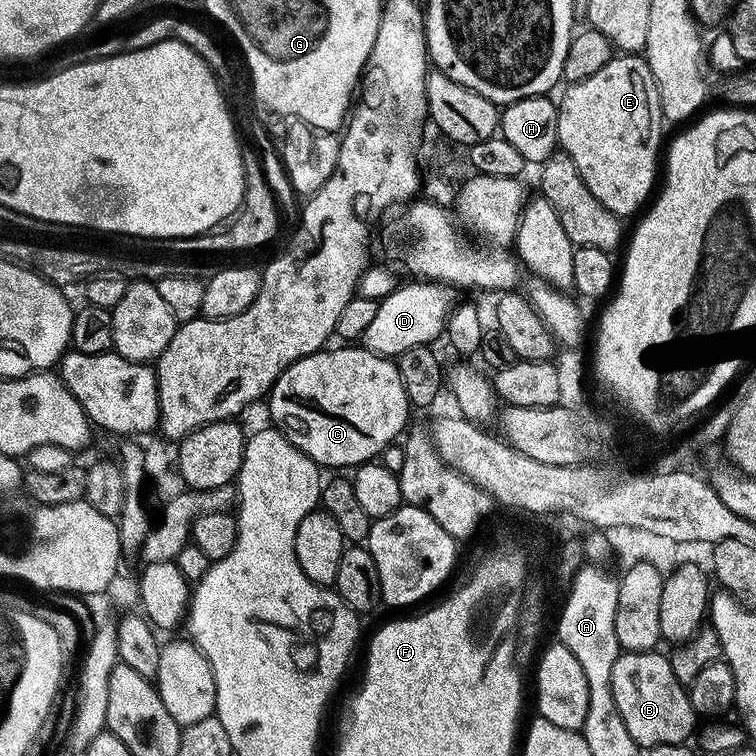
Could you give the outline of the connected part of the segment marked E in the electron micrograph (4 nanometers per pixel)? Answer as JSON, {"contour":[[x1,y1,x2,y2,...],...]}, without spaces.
{"contour":[[640,54,617,55,610,62,606,62,606,66,602,66,602,70,598,70,598,74,590,74,590,78,586,78,577,84,568,84,565,89,564,97,559,97,556,110,556,138,559,147,562,149,563,155,571,158,574,162,574,166,578,170,578,174,582,178,582,182,586,182,586,190,590,190,590,194,594,194,594,198,598,198,598,202,602,202,602,206,606,206,606,210,610,210,613,214,621,218,627,218,627,216,632,215,635,217,637,213,649,203,650,197,657,187,658,168,656,172,656,159,658,159,659,156,661,159,662,156,662,144,660,148,660,131,666,127,664,111,660,105,660,91,654,82,654,74,650,70,648,61]]}

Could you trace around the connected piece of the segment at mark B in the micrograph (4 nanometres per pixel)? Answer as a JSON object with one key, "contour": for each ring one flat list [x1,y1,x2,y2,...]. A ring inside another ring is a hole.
{"contour":[[660,650,621,651,618,662,614,662,612,689,614,702,626,722,626,730,630,730,641,749,683,744,691,741,691,736,693,739,698,728,698,717,688,697,688,689,685,684,678,682,678,678,674,678,672,661,667,655,663,656]]}

